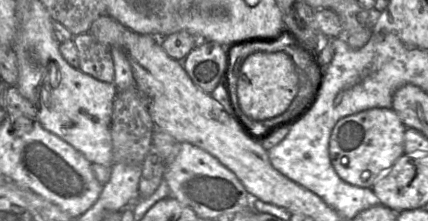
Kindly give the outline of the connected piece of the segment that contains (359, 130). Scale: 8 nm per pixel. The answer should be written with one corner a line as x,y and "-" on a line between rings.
372,108
340,119
332,129
329,155
338,176
346,183
372,188
404,153
407,127
391,108

